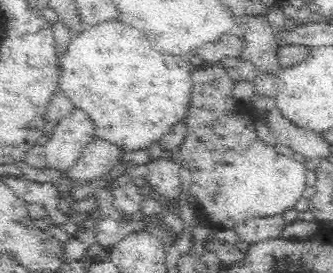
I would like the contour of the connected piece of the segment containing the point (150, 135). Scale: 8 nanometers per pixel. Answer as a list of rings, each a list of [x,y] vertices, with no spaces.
[[[104,21],[104,23],[98,23],[98,25],[90,27],[90,29],[85,26],[81,32],[72,36],[68,47],[66,47],[62,55],[59,56],[59,68],[61,71],[59,77],[59,91],[70,99],[70,103],[74,105],[74,109],[80,109],[80,111],[88,113],[88,117],[90,117],[92,123],[94,123],[94,135],[102,140],[112,141],[112,143],[118,144],[120,147],[128,149],[129,151],[148,149],[152,143],[160,140],[162,135],[166,135],[173,125],[178,123],[178,121],[182,121],[189,113],[191,89],[193,85],[191,75],[188,75],[188,71],[186,71],[186,66],[184,65],[184,67],[182,67],[182,63],[178,63],[172,55],[160,53],[158,49],[154,49],[144,31],[140,31],[140,29],[136,29],[136,27],[130,27],[130,25],[122,23],[122,21]]]

